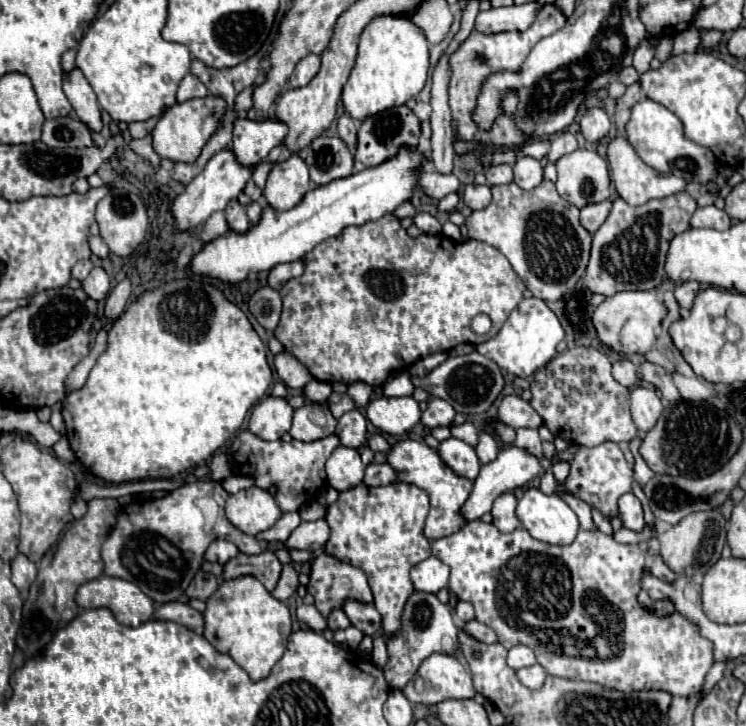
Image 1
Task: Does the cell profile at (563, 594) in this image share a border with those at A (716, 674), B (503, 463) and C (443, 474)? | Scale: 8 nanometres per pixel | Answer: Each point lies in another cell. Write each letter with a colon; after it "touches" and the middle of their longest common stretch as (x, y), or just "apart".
A: touches (704, 680)
B: touches (473, 519)
C: touches (451, 533)

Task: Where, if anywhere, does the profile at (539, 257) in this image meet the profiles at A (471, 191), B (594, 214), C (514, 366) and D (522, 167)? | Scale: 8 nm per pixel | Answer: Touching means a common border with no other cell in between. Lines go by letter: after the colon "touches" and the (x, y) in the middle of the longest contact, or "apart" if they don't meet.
A: touches (488, 204)
B: touches (582, 224)
C: touches (540, 299)
D: touches (527, 189)

